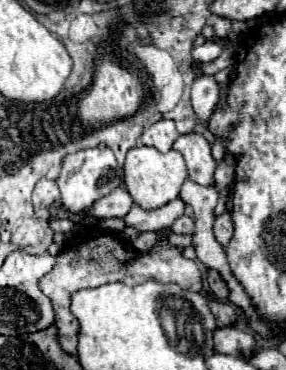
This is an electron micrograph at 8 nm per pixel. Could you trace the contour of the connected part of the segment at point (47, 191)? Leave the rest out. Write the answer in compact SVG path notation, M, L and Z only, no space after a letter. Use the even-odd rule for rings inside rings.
M40 179L34 187L34 193L32 193L32 203L34 207L50 207L56 199L60 197L60 191L58 191L58 185L56 181L50 181L50 179Z

